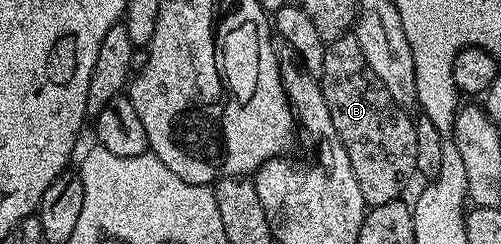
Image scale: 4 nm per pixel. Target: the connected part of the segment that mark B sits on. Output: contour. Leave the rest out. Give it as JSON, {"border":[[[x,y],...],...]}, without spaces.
{"border":[[[354,34],[337,38],[325,50],[325,66],[321,77],[323,97],[329,106],[329,114],[333,118],[333,130],[337,130],[340,142],[345,146],[345,154],[349,154],[349,166],[353,166],[353,174],[357,178],[357,186],[361,186],[361,198],[368,209],[385,206],[385,202],[393,202],[404,194],[403,187],[416,175],[417,162],[417,130],[414,119],[406,116],[404,109],[381,86],[381,78],[369,70],[369,62],[365,62],[365,54],[361,54],[361,46]]]}

